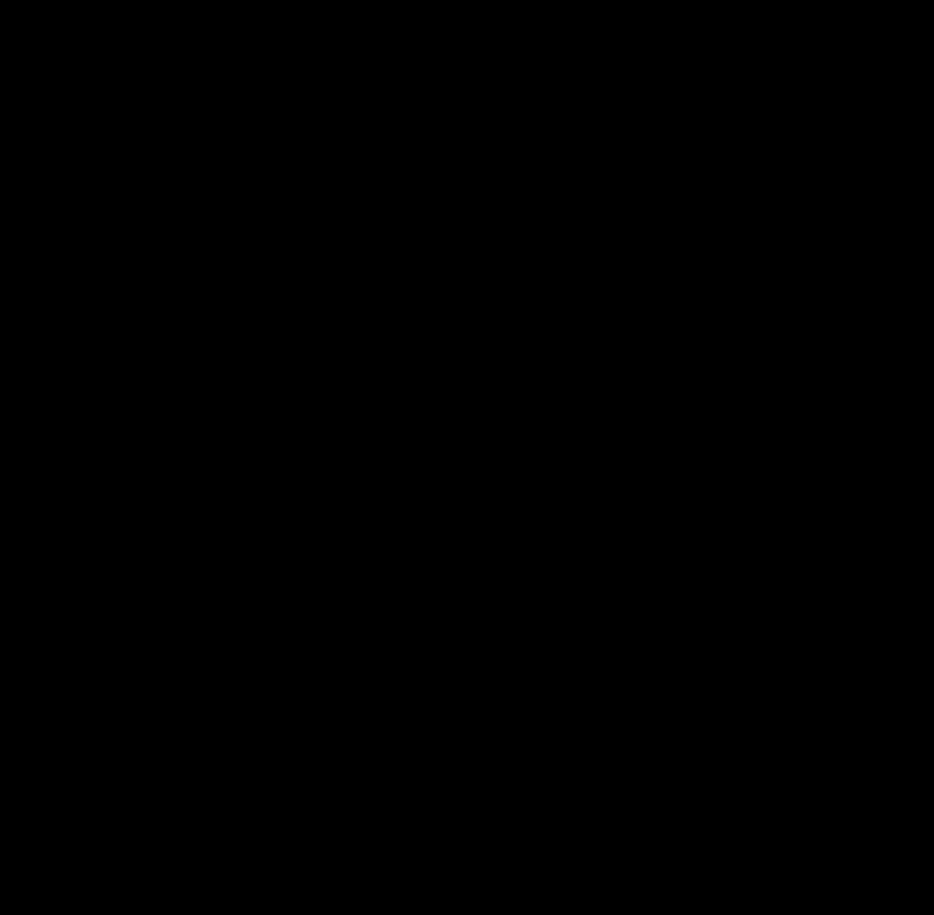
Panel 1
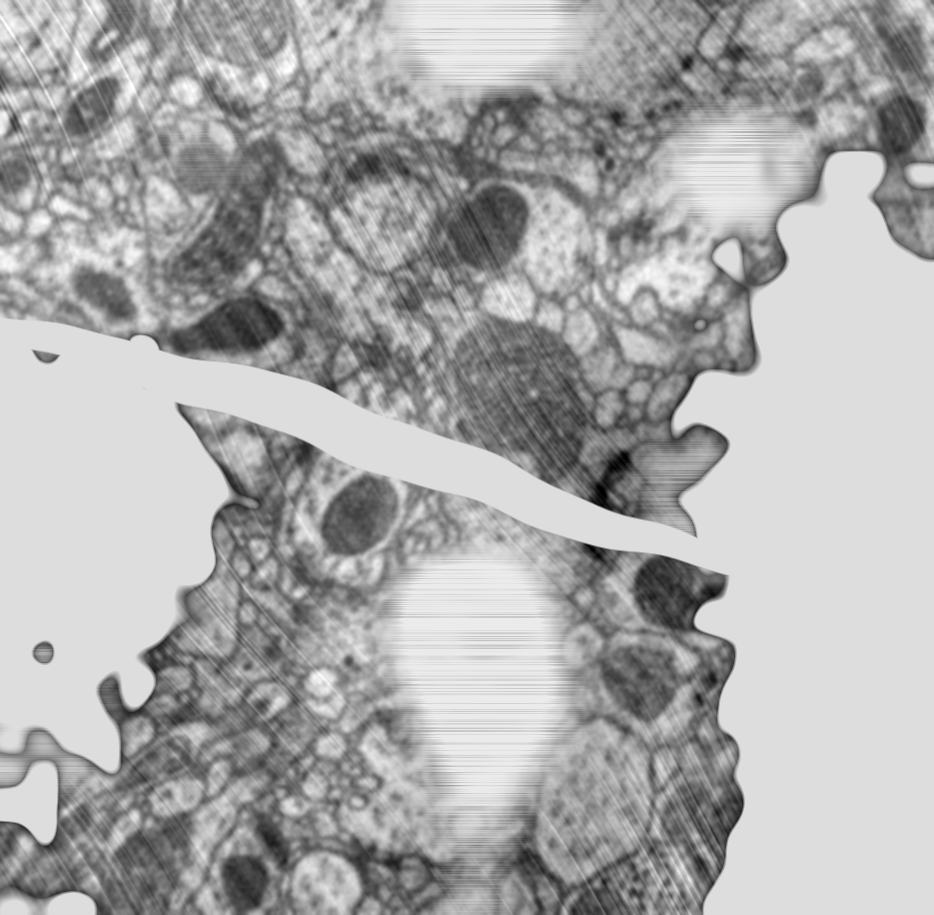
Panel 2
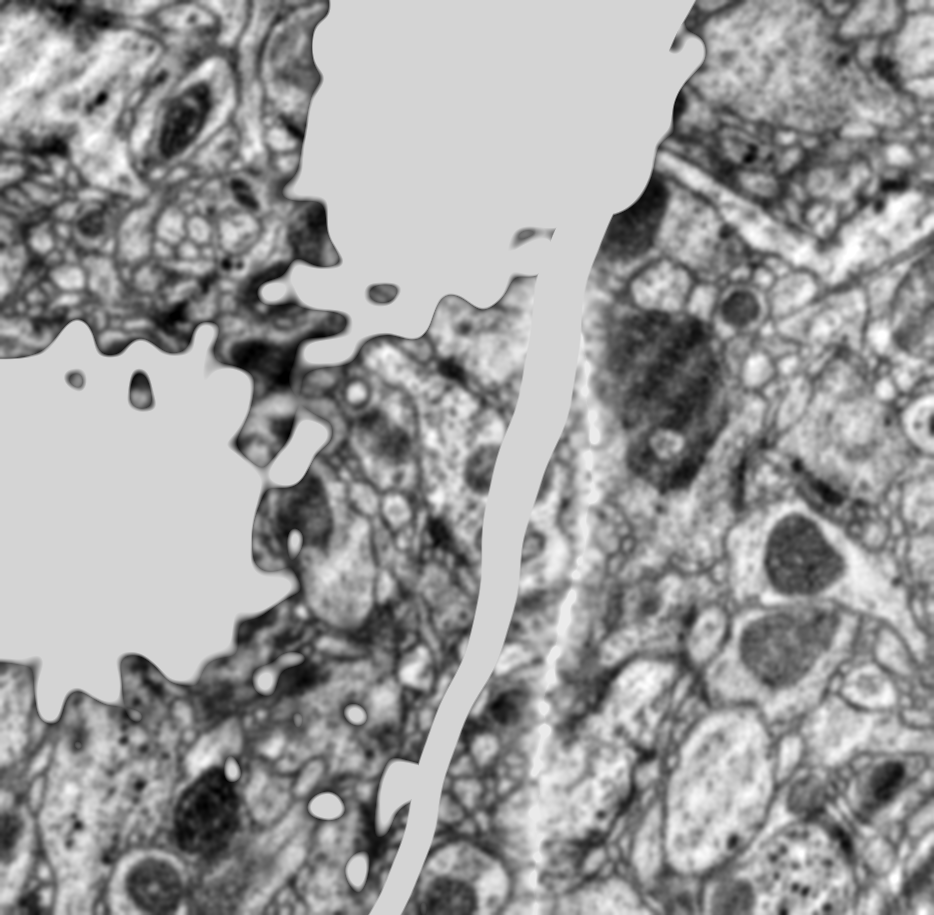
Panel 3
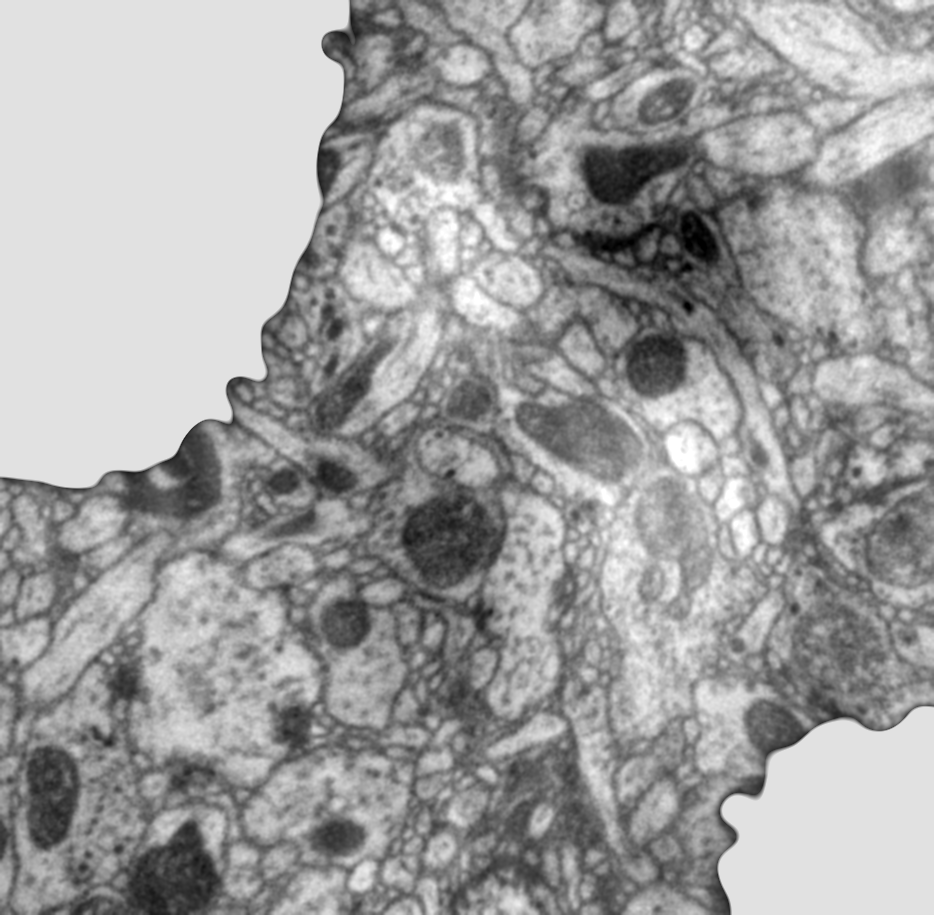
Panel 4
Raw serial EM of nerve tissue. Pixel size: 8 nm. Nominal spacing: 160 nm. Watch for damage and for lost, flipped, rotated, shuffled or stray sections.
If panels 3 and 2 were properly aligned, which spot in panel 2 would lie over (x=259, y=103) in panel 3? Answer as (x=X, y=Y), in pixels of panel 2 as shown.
(x=186, y=70)

